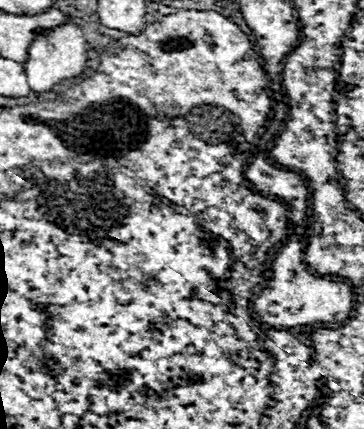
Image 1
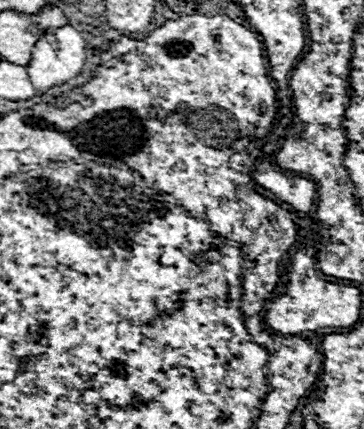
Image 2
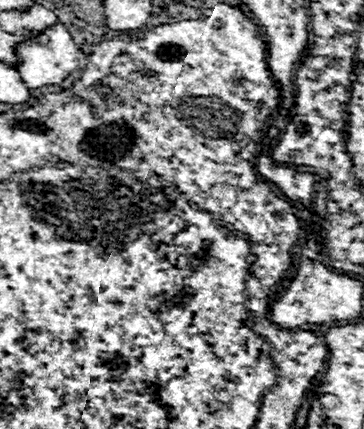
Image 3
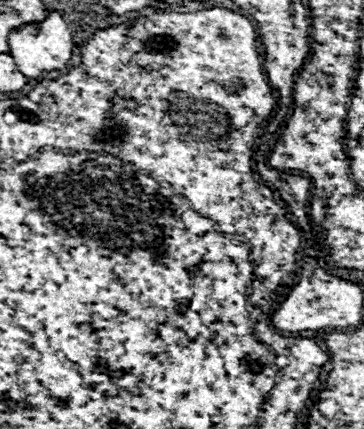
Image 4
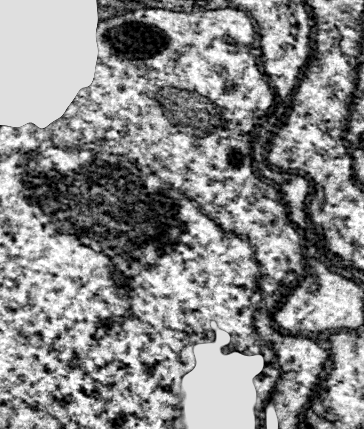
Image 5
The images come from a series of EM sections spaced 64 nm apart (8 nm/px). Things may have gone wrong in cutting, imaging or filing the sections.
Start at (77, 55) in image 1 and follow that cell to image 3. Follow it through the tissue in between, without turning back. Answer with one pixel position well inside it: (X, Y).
(41, 64)

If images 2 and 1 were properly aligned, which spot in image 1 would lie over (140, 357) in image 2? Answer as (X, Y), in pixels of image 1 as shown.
(148, 363)

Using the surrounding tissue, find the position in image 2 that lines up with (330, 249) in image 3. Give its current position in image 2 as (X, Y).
(328, 255)

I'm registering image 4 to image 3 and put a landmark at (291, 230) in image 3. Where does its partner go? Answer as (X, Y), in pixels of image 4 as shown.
(289, 236)

